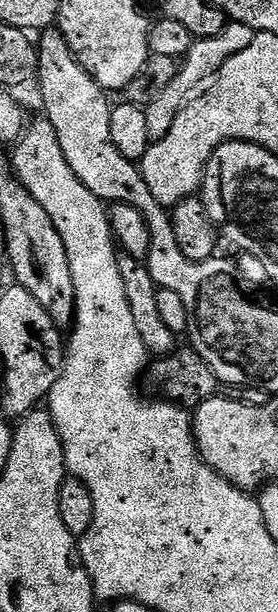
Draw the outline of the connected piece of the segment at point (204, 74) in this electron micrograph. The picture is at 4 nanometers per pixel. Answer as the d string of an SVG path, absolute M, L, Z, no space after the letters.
M230 21L224 27L224 31L220 31L220 35L212 35L212 39L195 40L186 56L181 58L176 79L172 79L172 83L168 83L164 92L156 95L156 99L152 99L152 103L145 106L151 142L164 139L164 135L172 131L172 123L176 123L176 115L186 106L186 102L191 100L207 82L217 77L220 67L224 67L224 63L228 63L232 55L240 55L240 51L246 50L251 45L254 34L252 27L239 21Z

